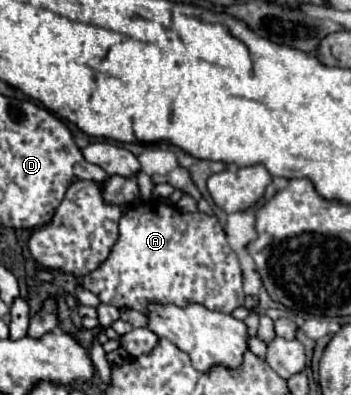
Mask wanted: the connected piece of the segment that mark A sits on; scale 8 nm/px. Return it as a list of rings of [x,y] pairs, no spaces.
[[[143,202],[133,208],[125,208],[119,220],[119,240],[113,246],[111,256],[91,274],[83,278],[83,286],[99,296],[101,302],[113,304],[117,308],[133,308],[145,312],[147,302],[177,304],[187,306],[199,302],[209,310],[231,314],[243,304],[243,278],[237,254],[227,242],[227,236],[215,216],[195,212],[185,214],[165,202]]]

